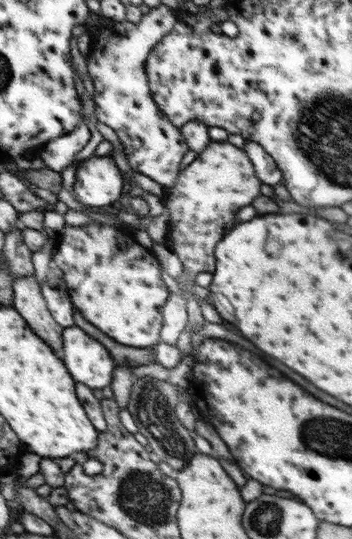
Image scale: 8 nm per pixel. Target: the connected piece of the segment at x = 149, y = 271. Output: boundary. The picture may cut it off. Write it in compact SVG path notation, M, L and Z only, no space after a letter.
M94 220L79 227L65 224L53 263L69 285L74 307L91 325L128 347L151 349L159 343L162 307L171 293L161 278L159 261L136 242L134 232Z

